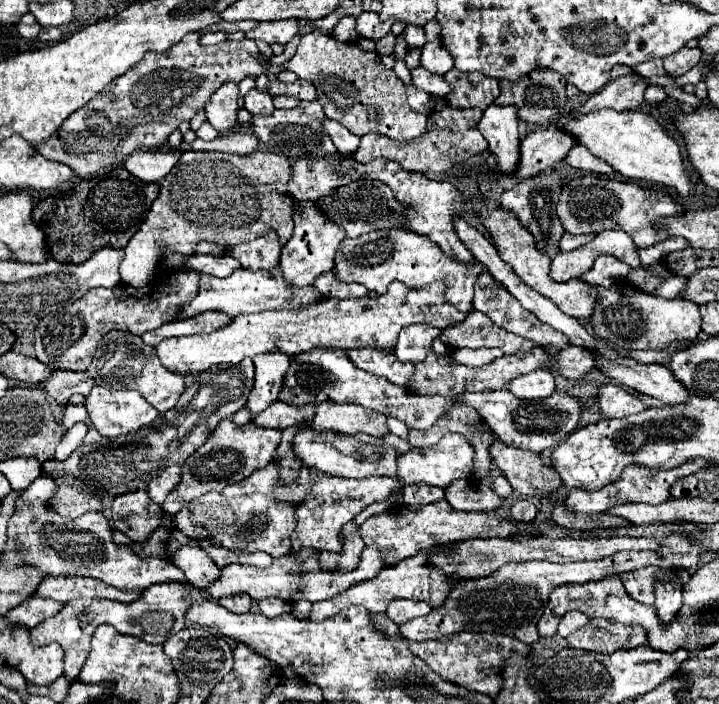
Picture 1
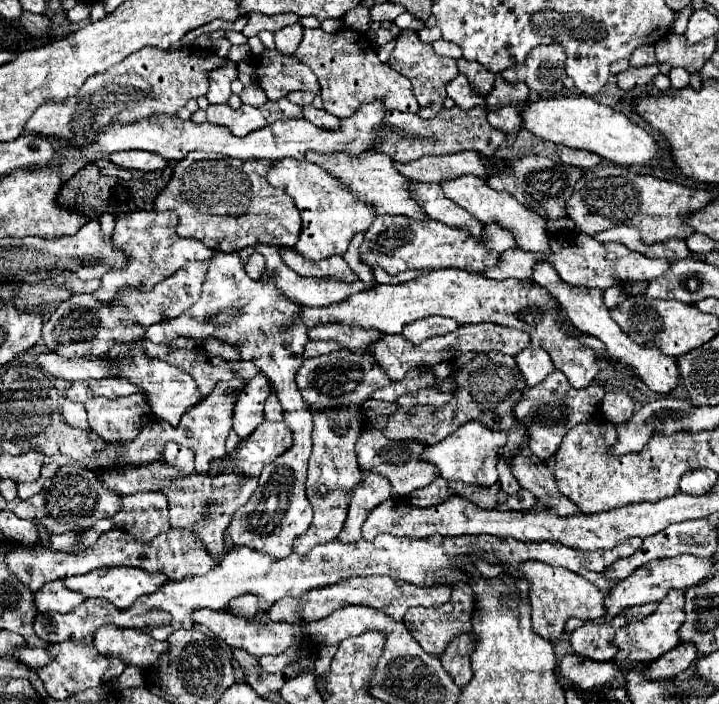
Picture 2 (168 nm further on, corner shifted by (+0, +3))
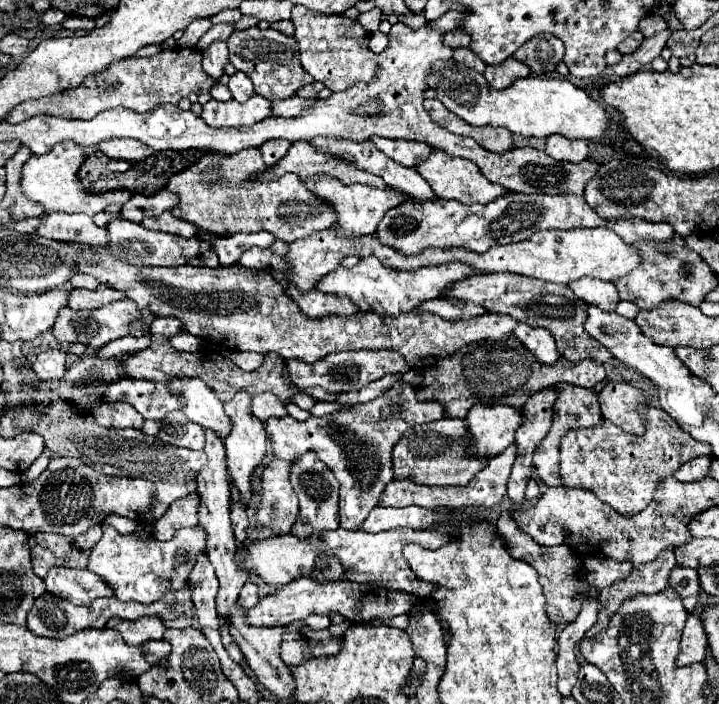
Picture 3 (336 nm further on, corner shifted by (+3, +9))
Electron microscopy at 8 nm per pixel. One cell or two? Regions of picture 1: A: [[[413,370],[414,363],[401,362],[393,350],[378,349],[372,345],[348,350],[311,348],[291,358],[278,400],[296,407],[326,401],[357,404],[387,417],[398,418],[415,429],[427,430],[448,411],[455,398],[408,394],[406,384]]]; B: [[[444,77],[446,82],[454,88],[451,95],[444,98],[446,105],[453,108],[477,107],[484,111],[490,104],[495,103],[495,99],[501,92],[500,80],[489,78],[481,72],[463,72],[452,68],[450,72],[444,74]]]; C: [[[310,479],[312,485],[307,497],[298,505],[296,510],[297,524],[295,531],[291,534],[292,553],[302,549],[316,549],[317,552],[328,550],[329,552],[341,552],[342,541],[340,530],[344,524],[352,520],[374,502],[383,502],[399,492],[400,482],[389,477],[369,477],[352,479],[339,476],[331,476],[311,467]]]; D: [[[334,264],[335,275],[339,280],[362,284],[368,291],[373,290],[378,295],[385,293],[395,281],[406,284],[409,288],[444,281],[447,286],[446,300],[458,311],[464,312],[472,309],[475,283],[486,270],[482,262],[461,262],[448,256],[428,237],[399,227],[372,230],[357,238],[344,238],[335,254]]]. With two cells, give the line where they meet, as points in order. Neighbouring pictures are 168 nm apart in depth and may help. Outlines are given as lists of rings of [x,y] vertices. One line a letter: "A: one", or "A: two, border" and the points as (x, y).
A: two, border (346, 350), (346, 356), (356, 367), (381, 375), (405, 387)
B: one
C: one
D: one

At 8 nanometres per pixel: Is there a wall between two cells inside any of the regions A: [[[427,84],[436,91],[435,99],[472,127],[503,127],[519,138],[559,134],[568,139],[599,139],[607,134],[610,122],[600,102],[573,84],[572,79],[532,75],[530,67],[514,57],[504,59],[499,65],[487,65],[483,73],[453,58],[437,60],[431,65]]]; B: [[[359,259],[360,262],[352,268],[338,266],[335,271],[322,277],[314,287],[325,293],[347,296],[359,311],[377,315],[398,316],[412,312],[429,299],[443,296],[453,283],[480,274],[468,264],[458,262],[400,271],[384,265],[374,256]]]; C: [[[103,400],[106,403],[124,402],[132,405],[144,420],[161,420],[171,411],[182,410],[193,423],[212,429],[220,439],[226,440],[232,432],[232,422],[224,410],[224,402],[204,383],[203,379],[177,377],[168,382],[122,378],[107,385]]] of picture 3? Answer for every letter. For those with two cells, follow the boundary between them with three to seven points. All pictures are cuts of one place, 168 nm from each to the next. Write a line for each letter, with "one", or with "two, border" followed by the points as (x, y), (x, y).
A: two, border (483, 73), (487, 83), (498, 89), (509, 85), (518, 78), (531, 75)
B: one
C: two, border (167, 382), (168, 388), (180, 400), (181, 409)

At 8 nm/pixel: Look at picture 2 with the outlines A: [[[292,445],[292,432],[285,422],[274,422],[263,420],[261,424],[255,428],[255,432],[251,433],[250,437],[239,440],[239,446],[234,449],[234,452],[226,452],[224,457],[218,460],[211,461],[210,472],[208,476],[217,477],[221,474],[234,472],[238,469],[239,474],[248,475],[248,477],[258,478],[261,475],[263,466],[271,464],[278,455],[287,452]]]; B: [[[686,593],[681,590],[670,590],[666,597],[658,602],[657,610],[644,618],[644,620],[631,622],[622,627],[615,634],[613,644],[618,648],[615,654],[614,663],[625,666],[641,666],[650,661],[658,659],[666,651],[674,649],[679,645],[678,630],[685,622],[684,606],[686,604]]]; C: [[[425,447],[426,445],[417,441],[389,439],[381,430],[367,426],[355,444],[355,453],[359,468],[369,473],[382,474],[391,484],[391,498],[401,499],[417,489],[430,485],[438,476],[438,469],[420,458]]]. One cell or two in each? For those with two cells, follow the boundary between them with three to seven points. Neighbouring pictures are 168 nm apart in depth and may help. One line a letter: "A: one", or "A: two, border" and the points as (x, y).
A: one
B: one
C: one

